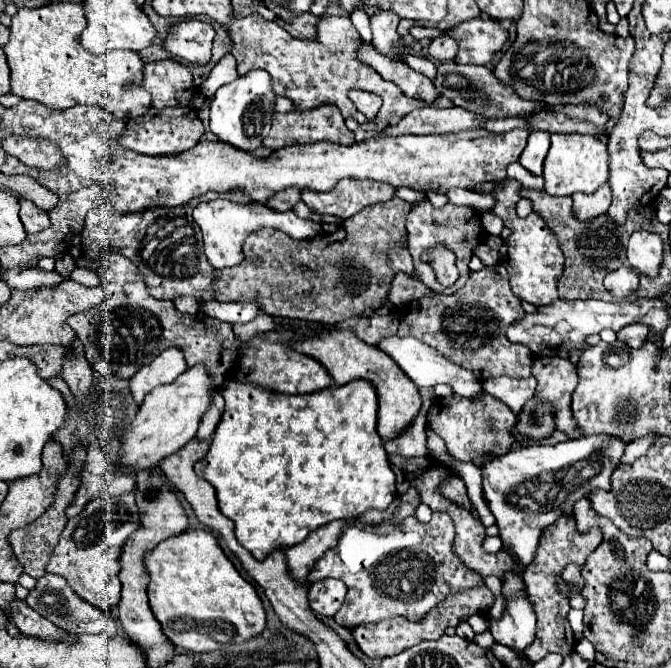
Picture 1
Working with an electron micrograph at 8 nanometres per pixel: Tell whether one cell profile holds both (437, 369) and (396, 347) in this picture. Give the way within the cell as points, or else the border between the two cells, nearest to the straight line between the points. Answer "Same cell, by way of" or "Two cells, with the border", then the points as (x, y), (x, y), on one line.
Same cell, by way of (429, 368)

